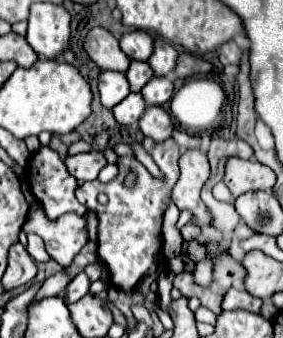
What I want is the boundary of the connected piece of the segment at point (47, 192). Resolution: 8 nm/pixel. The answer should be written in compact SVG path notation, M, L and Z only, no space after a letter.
M42 146L36 154L32 154L26 178L32 194L42 204L48 218L58 218L64 212L76 212L78 216L88 212L88 208L74 196L78 188L76 178L68 174L64 162L52 148Z

